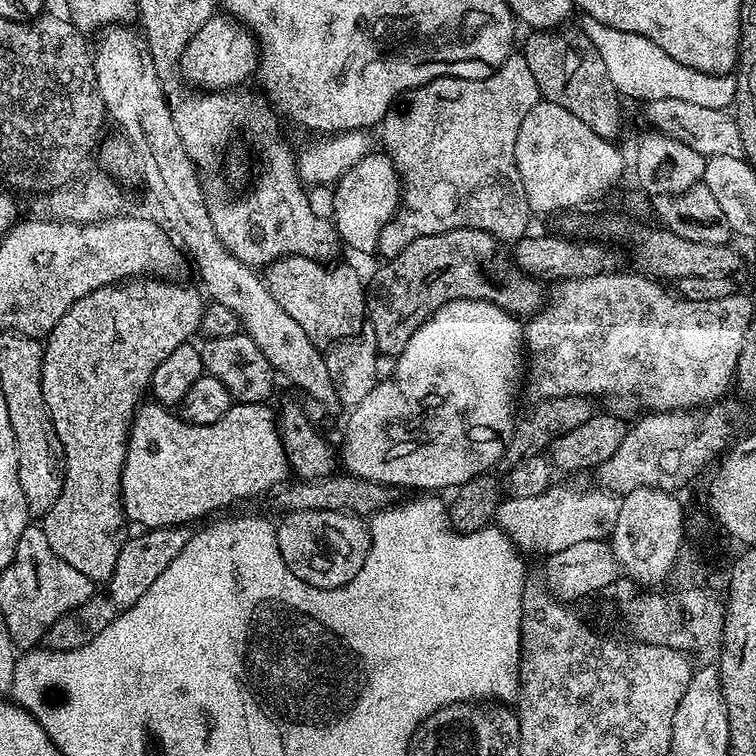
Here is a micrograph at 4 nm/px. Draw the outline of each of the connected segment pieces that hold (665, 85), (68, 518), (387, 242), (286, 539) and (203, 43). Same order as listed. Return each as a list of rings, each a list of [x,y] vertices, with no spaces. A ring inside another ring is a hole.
[[[584,16],[582,22],[582,31],[590,38],[590,42],[594,42],[598,54],[602,54],[602,62],[606,62],[606,74],[610,74],[610,82],[614,82],[621,97],[633,96],[642,102],[675,98],[714,109],[729,109],[733,105],[734,94],[737,92],[735,75],[712,75],[684,66],[670,58],[662,46],[650,42],[650,38],[606,26],[598,22],[598,18]]]
[[[133,278],[94,290],[90,294],[78,298],[78,302],[74,306],[70,306],[70,310],[66,310],[66,314],[62,314],[62,318],[53,326],[51,332],[47,333],[46,339],[43,341],[44,357],[42,358],[42,382],[40,385],[42,386],[42,398],[46,402],[46,410],[50,414],[50,422],[58,434],[58,442],[64,451],[64,481],[54,506],[50,506],[50,510],[45,512],[42,517],[42,527],[50,542],[52,552],[58,554],[58,558],[62,558],[62,562],[70,562],[70,566],[74,566],[74,570],[86,574],[86,578],[90,578],[94,582],[106,582],[110,578],[110,574],[114,574],[114,562],[118,562],[118,554],[126,539],[126,533],[124,533],[126,517],[124,507],[120,505],[120,483],[122,482],[122,466],[126,462],[128,431],[132,425],[133,415],[149,391],[154,370],[158,370],[158,366],[162,366],[162,362],[166,362],[166,358],[170,358],[170,354],[174,354],[174,350],[178,350],[178,346],[189,343],[193,339],[192,335],[197,335],[200,332],[200,323],[206,307],[205,297],[199,291],[196,293],[190,285],[175,284],[176,282],[172,278]]]
[[[523,54],[509,56],[505,64],[492,76],[487,76],[485,80],[467,80],[457,76],[443,76],[404,93],[392,105],[392,109],[388,111],[388,115],[384,117],[378,128],[378,133],[380,132],[385,144],[388,146],[386,148],[387,155],[392,157],[392,164],[400,173],[400,183],[402,185],[400,208],[389,224],[384,227],[379,238],[379,255],[382,254],[381,257],[391,258],[398,255],[402,250],[406,250],[406,246],[410,246],[410,242],[414,242],[414,238],[429,236],[430,234],[442,234],[455,228],[477,228],[483,232],[489,232],[490,235],[501,242],[507,242],[507,240],[515,242],[525,235],[529,231],[528,219],[533,219],[534,213],[531,206],[528,205],[526,190],[522,186],[522,178],[518,174],[516,139],[518,138],[519,127],[522,126],[522,120],[526,118],[526,114],[530,114],[533,106],[540,103],[541,99],[540,87],[538,82],[534,82],[534,74],[530,74],[530,66],[526,66],[526,58]]]
[[[306,510],[305,512],[289,512],[283,517],[284,521],[279,521],[276,529],[276,545],[282,554],[282,558],[286,562],[286,566],[290,566],[290,570],[298,578],[302,578],[302,582],[306,582],[315,588],[341,588],[346,586],[358,574],[358,570],[362,570],[362,566],[366,562],[366,554],[372,549],[372,533],[369,525],[365,523],[361,517],[350,516],[347,512],[327,512],[326,510]]]
[[[224,14],[211,16],[194,34],[188,43],[188,49],[182,54],[180,68],[189,80],[189,85],[200,90],[230,90],[240,86],[248,75],[257,71],[260,62],[258,41],[239,20]],[[228,19],[228,20],[227,20]]]

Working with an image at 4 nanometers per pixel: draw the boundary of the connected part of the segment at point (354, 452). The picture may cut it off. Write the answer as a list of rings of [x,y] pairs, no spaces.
[[[450,300],[443,304],[425,324],[418,326],[400,355],[395,357],[396,369],[389,380],[381,379],[358,402],[355,408],[347,413],[348,425],[344,428],[344,452],[342,448],[342,468],[345,473],[357,476],[362,480],[386,484],[393,489],[420,488],[416,490],[440,490],[436,488],[459,489],[461,484],[470,482],[475,476],[483,476],[496,463],[504,460],[504,451],[512,437],[512,429],[517,422],[516,391],[522,388],[522,377],[526,372],[526,332],[521,321],[505,308],[499,308],[489,300]]]

